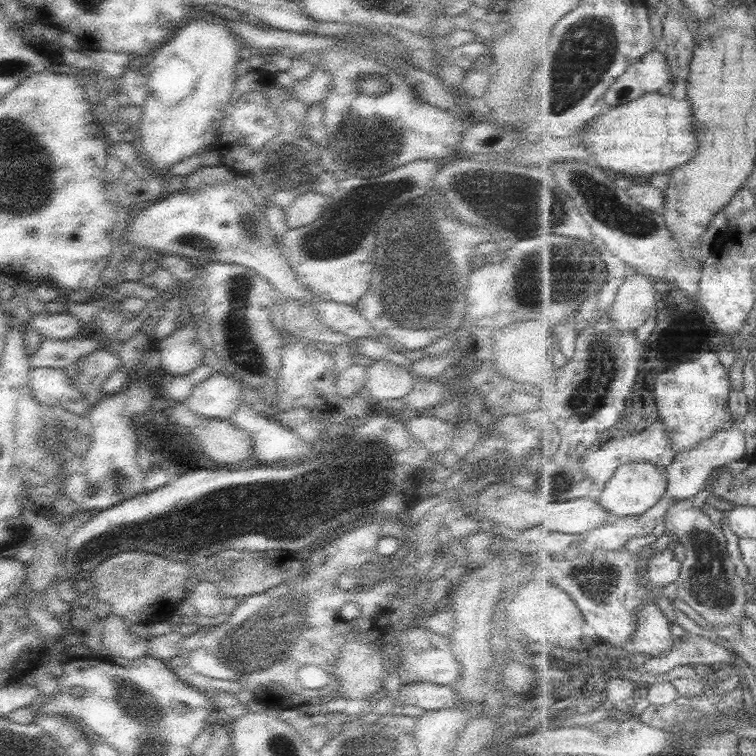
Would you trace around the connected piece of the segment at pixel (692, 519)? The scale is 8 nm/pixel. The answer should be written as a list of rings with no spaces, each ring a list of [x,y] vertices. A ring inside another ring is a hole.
[[[691,499],[676,501],[667,512],[667,527],[672,532],[675,542],[687,548],[687,559],[684,564],[684,575],[677,580],[677,596],[684,600],[692,609],[696,610],[707,622],[715,628],[719,626],[740,626],[746,616],[746,602],[750,599],[751,581],[738,577],[736,564],[732,562],[728,553],[728,538],[722,527],[718,528],[712,518],[704,513],[700,507],[694,506]]]

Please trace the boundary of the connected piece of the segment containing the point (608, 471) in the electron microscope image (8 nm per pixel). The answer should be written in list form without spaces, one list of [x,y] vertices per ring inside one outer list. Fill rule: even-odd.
[[[658,415],[657,421],[651,425],[638,429],[638,432],[632,432],[632,435],[628,435],[626,432],[622,435],[624,438],[604,442],[606,446],[602,450],[594,450],[592,452],[592,468],[588,468],[592,472],[590,475],[596,480],[596,490],[592,492],[593,496],[604,491],[604,486],[622,465],[631,462],[649,462],[663,469],[669,467],[677,457],[677,448],[675,444],[672,444],[672,438],[668,433],[670,433],[669,426]]]

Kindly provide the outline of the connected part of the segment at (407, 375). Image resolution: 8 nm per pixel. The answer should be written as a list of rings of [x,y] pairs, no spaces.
[[[375,360],[367,368],[367,379],[364,389],[370,394],[370,401],[377,400],[403,400],[413,389],[415,378],[410,369],[404,365],[396,364],[389,360]]]

